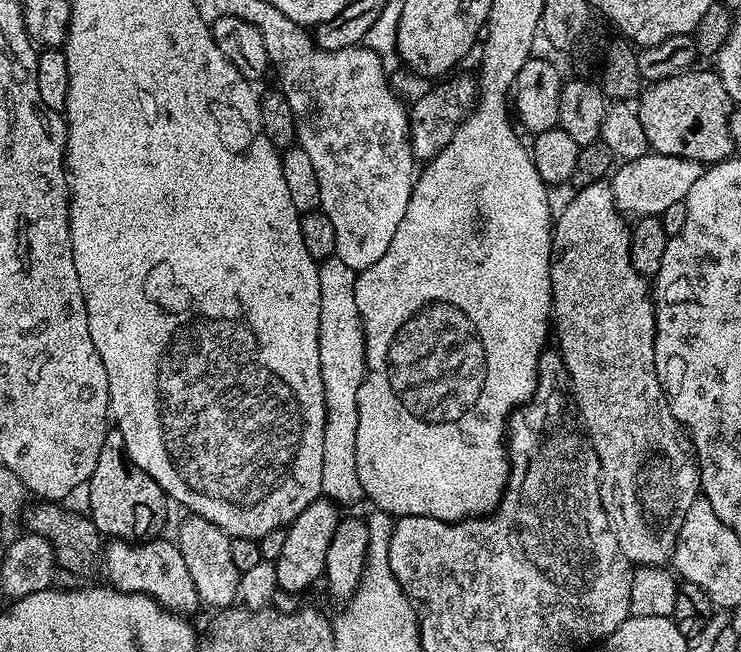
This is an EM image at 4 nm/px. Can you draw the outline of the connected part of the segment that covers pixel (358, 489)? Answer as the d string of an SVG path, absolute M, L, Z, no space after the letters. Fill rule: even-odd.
M334 254L319 261L320 337L318 362L324 387L324 433L322 434L322 493L337 506L365 499L356 469L358 438L358 386L364 381L364 323L354 302L357 273Z

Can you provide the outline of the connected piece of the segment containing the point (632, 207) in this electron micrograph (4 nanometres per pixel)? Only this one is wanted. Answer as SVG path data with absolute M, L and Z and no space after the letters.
M649 151L647 155L638 157L637 160L623 161L611 173L612 193L616 198L617 205L629 217L663 217L667 208L687 201L690 189L693 188L694 182L698 182L698 178L702 178L704 169L705 165L699 164L697 160L674 158L666 154Z

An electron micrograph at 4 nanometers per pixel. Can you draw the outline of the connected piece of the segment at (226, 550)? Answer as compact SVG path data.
M195 514L185 515L180 529L174 535L174 543L180 549L186 570L190 570L190 579L194 582L194 590L198 590L201 605L223 610L233 607L237 603L240 591L240 578L242 573L234 564L231 557L233 541L227 532L223 532L217 524L212 524L204 516Z

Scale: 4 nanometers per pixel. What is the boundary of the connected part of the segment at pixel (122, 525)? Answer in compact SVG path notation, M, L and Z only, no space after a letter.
M109 427L106 438L102 442L102 450L98 450L98 462L94 462L94 474L88 479L86 493L88 492L88 508L90 518L94 522L97 532L101 537L112 540L126 540L129 542L144 542L152 536L164 524L168 516L170 501L164 491L156 482L147 476L141 468L135 468L128 459L128 453L124 451L124 439L115 428Z

